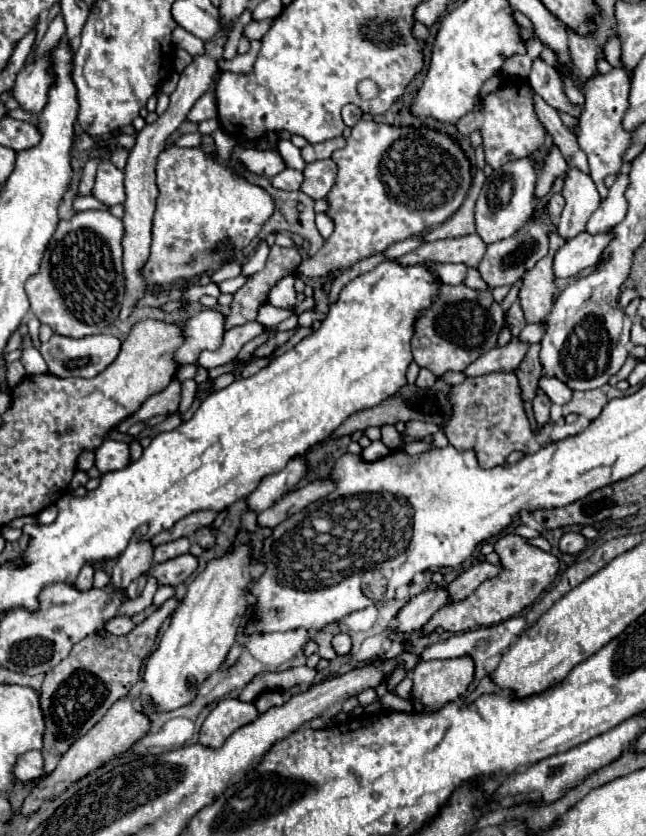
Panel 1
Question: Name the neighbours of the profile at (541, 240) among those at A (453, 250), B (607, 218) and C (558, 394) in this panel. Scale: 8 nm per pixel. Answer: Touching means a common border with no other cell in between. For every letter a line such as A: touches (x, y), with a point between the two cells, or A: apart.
A: touches (483, 256)
B: apart
C: apart

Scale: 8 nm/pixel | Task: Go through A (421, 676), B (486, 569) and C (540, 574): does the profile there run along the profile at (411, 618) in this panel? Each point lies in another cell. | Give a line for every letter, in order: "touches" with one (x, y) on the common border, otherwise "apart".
A: apart
B: touches (448, 592)
C: touches (434, 613)

